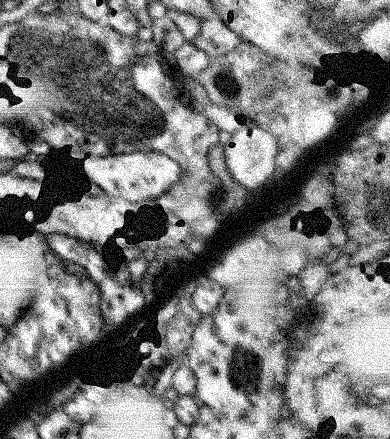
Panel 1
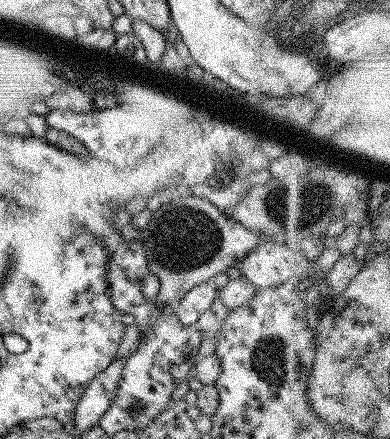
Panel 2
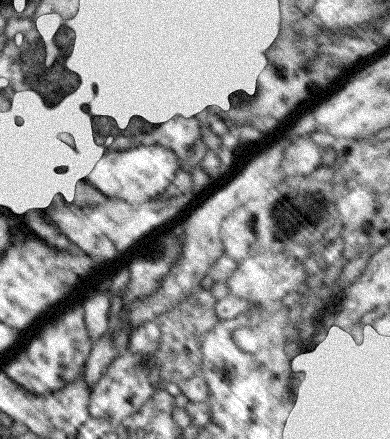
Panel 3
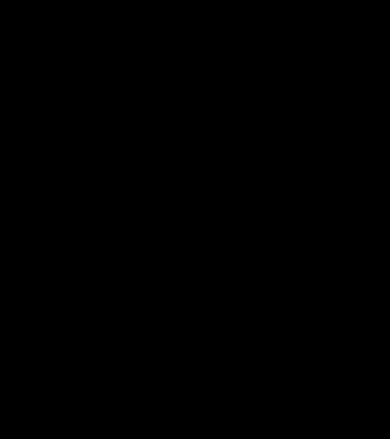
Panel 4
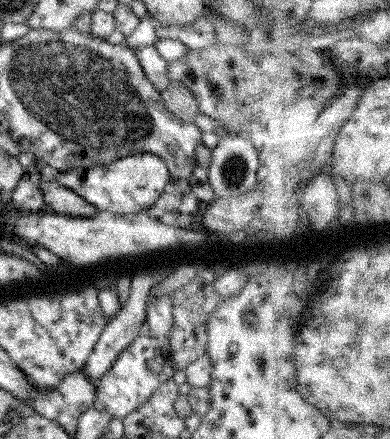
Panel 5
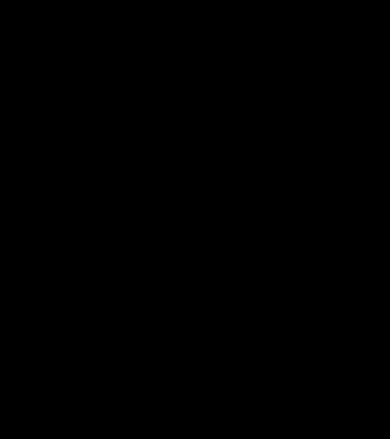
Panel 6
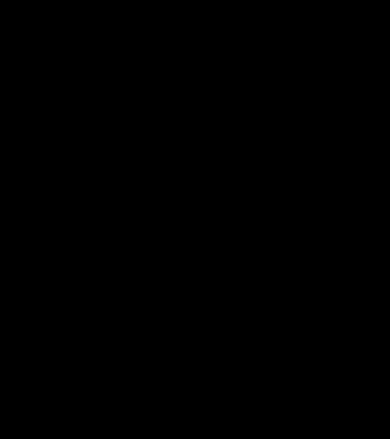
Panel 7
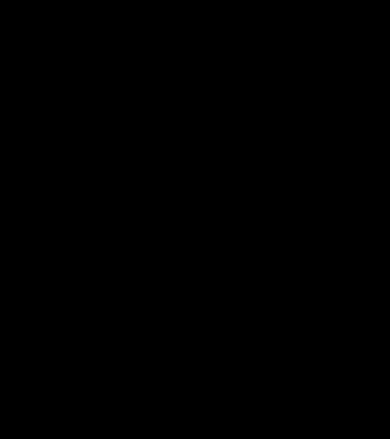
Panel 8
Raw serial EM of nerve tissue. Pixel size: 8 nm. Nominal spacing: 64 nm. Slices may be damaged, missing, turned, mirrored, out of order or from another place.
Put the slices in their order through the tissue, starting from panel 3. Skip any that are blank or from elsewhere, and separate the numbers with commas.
3, 5, 1, 2

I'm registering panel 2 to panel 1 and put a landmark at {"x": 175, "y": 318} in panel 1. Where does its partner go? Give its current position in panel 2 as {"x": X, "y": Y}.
{"x": 206, "y": 311}

